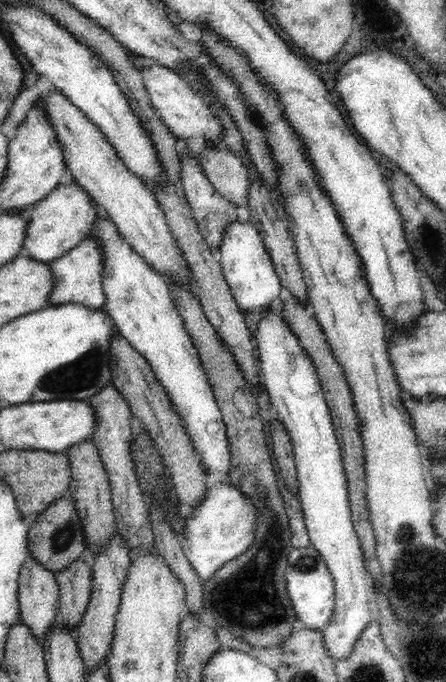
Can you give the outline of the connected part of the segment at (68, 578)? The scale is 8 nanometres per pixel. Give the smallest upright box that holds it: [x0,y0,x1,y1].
[55,558,93,628]

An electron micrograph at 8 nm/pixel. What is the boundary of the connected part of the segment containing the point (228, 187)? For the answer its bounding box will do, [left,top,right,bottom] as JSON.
[196,148,249,206]

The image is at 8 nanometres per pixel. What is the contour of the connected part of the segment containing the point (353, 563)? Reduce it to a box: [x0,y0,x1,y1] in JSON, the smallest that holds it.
[255,297,374,660]

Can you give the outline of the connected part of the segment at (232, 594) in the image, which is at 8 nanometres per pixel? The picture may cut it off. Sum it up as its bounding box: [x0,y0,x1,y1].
[168,279,298,648]

